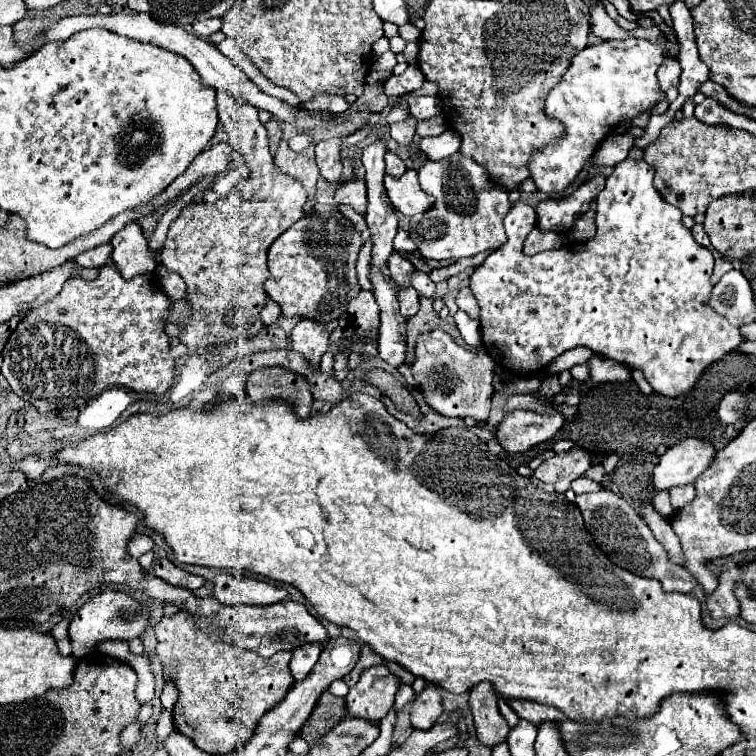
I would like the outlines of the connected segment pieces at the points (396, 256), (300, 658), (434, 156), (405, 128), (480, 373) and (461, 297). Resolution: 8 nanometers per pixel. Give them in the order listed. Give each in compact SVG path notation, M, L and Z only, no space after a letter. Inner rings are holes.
M398 251L392 253L392 257L388 259L388 267L390 267L390 273L392 277L400 283L400 285L410 285L410 271L414 271L414 265L402 257Z
M302 645L300 649L292 651L292 663L290 663L290 669L292 669L292 675L296 681L302 681L310 671L312 667L316 665L318 657L320 657L320 645Z
M448 127L442 135L421 138L419 150L427 151L427 157L430 160L438 161L456 153L460 149L460 143L462 143L460 135L452 127Z
M408 117L402 123L390 125L390 135L392 135L392 139L396 139L398 145L408 145L412 141L414 133L416 133L416 119L412 119L412 117Z
M440 329L418 335L416 349L412 361L412 375L416 379L416 387L420 389L424 401L438 413L446 417L474 417L480 423L486 423L490 413L490 397L492 397L492 377L496 363L486 353L472 353Z
M466 287L459 292L456 299L456 304L471 318L479 319L480 308L478 307L476 299L474 299L469 287Z

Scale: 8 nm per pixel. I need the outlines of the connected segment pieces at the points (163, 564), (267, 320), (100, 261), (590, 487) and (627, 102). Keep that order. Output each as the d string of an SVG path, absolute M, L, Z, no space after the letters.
M162 557L162 559L156 559L154 563L154 575L176 585L176 587L184 587L184 589L198 589L204 585L204 579L198 577L198 575L192 575L192 573L186 573L184 569L176 567L168 557Z
M268 299L266 307L262 309L262 321L264 321L264 325L274 325L280 315L282 315L282 313L280 313L278 303L274 303L272 299Z
M104 243L92 251L80 253L80 257L76 257L76 263L80 267L102 267L106 261L110 261L110 251L112 251L112 245Z
M580 477L580 479L576 479L576 481L572 483L572 489L574 489L574 493L576 493L576 495L582 495L582 493L600 491L602 487L600 487L600 483L594 483L594 481L592 481L592 479L588 479L588 477Z
M626 39L626 41L600 41L588 45L586 49L582 49L572 57L570 67L564 73L562 81L546 97L546 113L564 123L566 135L556 145L548 145L540 153L534 153L528 165L538 191L546 191L546 193L564 191L584 169L586 161L594 155L594 149L600 145L600 141L614 131L614 127L620 123L622 117L634 119L638 113L648 111L658 103L660 83L656 79L656 71L664 63L666 53L668 51L662 45L650 43L646 39Z

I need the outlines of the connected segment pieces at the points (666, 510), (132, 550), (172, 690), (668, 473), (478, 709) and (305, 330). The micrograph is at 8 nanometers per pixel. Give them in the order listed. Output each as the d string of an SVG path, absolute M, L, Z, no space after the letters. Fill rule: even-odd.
M663 491L655 497L653 502L657 512L661 515L670 515L672 513L672 505L670 505L669 491Z
M134 535L128 545L128 553L138 559L140 555L152 551L152 547L154 547L154 539L150 535Z
M166 681L164 683L164 689L162 689L162 695L160 695L160 701L162 701L162 707L164 709L172 709L174 703L178 699L178 689L172 681Z
M688 437L672 445L660 457L660 463L654 469L656 493L662 489L672 489L676 485L694 483L698 475L714 461L714 455L714 445L698 437Z
M480 683L472 689L468 705L474 719L476 737L486 747L496 747L496 743L504 743L508 737L508 723L498 711L498 697L492 691L490 683Z
M302 319L294 329L292 329L292 335L290 335L290 349L300 353L308 365L314 369L314 367L320 367L320 359L322 355L328 351L328 339L334 331L338 323L332 321L332 323L316 323L316 321L310 321L310 319Z

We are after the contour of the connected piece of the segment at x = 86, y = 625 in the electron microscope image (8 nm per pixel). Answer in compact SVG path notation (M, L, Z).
M104 591L96 597L92 597L70 621L68 635L72 643L72 655L74 657L84 657L88 651L92 651L100 641L104 639L124 639L130 641L134 637L140 637L146 623L148 623L148 613L152 609L138 603L130 595L122 591Z

